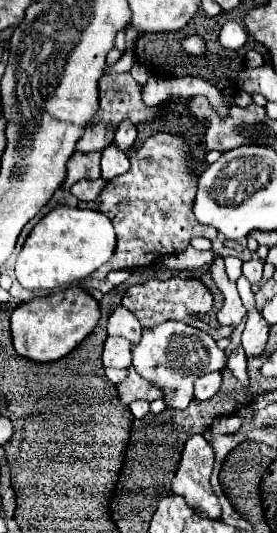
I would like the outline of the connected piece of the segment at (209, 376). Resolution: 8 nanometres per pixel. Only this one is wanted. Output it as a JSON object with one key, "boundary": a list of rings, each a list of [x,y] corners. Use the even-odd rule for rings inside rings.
{"boundary":[[[220,371],[206,373],[206,375],[198,377],[198,381],[196,381],[196,399],[198,401],[212,399],[220,389],[220,381],[222,381],[222,373]]]}

